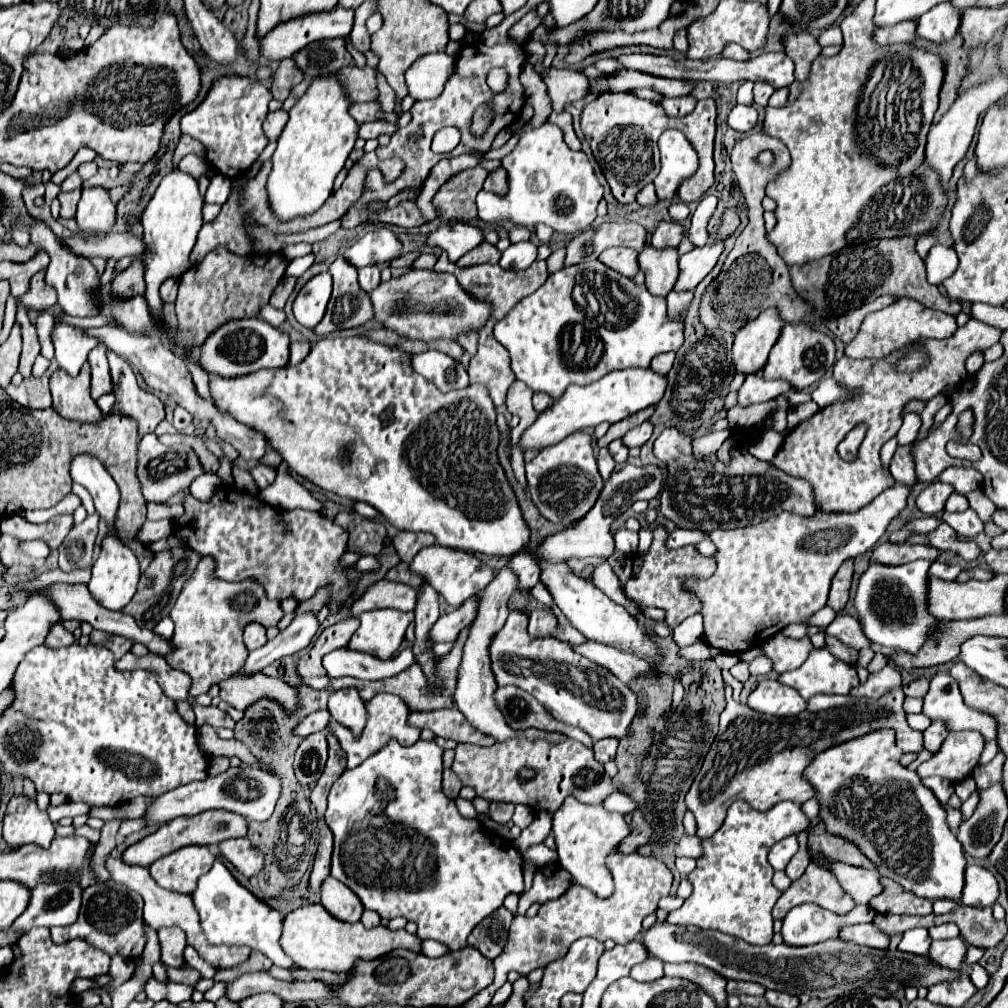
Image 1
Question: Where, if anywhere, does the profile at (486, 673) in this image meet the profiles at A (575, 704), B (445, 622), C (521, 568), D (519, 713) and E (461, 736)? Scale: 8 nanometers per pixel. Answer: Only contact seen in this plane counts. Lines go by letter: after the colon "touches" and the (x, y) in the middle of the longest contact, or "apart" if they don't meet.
A: touches (490, 648)
B: touches (476, 614)
C: touches (513, 575)
D: touches (520, 730)
E: touches (471, 724)

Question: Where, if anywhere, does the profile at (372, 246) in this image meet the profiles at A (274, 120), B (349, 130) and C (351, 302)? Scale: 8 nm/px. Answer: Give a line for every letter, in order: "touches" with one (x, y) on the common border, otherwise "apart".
A: apart
B: apart
C: touches (348, 262)

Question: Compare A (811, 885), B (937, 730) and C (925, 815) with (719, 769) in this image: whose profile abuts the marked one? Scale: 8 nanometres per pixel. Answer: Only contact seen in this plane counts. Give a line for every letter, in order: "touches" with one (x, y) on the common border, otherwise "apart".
A: apart
B: touches (922, 741)
C: touches (844, 742)

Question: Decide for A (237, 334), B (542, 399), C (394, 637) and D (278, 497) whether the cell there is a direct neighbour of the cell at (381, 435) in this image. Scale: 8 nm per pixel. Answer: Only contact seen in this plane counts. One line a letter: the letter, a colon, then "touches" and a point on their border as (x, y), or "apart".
A: touches (249, 373)
B: apart
C: apart
D: touches (288, 466)

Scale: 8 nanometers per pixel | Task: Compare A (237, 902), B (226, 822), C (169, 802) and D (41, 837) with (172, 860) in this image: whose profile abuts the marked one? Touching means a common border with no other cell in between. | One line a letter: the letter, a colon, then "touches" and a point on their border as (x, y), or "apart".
A: touches (203, 875)
B: touches (179, 849)
C: apart
D: apart

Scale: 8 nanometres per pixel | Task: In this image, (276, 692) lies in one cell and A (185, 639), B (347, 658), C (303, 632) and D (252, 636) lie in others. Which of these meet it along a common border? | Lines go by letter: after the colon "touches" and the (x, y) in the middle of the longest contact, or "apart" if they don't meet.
A: touches (228, 678)
B: apart
C: touches (250, 674)
D: apart

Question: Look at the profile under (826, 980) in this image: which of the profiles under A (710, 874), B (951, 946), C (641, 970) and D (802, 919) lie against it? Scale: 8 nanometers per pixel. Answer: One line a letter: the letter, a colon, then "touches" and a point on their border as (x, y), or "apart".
A: touches (720, 931)
B: touches (939, 966)
C: touches (657, 958)
D: touches (810, 944)

